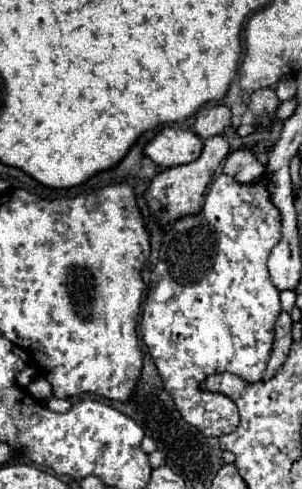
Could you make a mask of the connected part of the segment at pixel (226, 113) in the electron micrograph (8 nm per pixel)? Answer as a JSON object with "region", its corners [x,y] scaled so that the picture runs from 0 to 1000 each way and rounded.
{"region":[[[682,217],[656,225],[636,266],[662,282],[695,282],[695,278],[735,274],[742,258],[762,254],[762,241],[768,241],[768,229],[755,217]]]}

